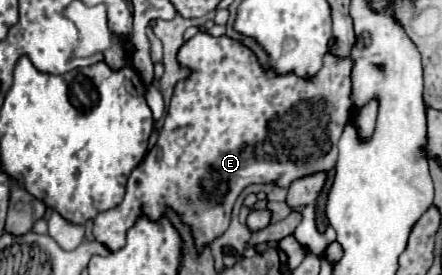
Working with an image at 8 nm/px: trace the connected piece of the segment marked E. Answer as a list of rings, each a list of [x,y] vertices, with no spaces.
[[[198,32],[182,46],[180,64],[192,68],[192,76],[176,84],[156,146],[144,162],[132,170],[122,204],[108,212],[100,212],[94,218],[92,234],[110,250],[120,250],[124,246],[126,230],[140,214],[158,220],[166,208],[174,208],[182,220],[192,226],[196,246],[202,248],[228,228],[232,206],[246,186],[274,182],[288,188],[292,180],[320,170],[328,172],[336,164],[338,138],[342,136],[352,110],[350,58],[336,64],[328,52],[328,56],[324,56],[322,70],[312,80],[276,76],[272,70],[262,70],[256,56],[240,42],[226,36],[212,38],[208,32]]]

